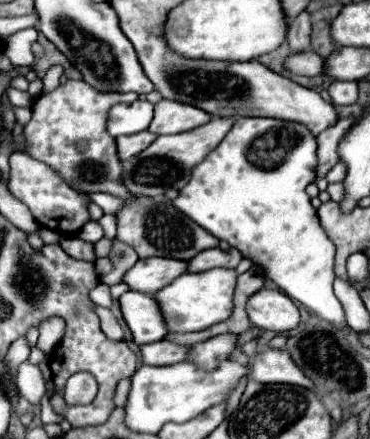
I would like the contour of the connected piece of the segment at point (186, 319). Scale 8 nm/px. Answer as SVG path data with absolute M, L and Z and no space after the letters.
M213 268L207 272L187 272L173 280L167 288L155 294L169 332L197 332L213 324L227 320L233 314L233 292L237 284L237 272L231 268Z

